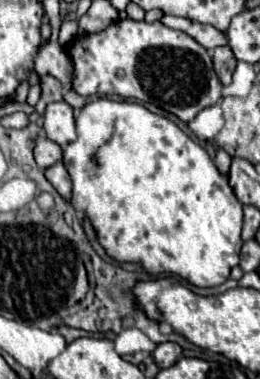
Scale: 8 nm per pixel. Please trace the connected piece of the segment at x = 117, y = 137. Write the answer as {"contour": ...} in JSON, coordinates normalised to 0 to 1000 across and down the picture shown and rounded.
{"contour":[[[415,261],[346,266],[338,277],[323,277],[308,303],[292,309],[292,346],[300,346],[300,367],[246,388],[246,435],[254,435],[269,472],[277,472],[277,530],[269,536],[285,551],[308,551],[346,573],[362,604],[377,609],[377,636],[423,678],[438,678],[446,689],[546,694],[554,715],[569,715],[577,726],[608,726],[608,720],[692,726],[700,736],[731,741],[738,752],[762,752],[762,757],[823,757],[823,752],[862,747],[885,731],[892,704],[908,704],[923,689],[931,541],[923,541],[923,530],[908,530],[908,515],[892,509],[892,499],[877,488],[877,467],[838,456],[838,446],[823,441],[792,393],[777,393],[762,377],[746,377],[654,314],[592,303],[562,282],[546,282],[531,272],[492,272],[492,266],[415,266]]]}

